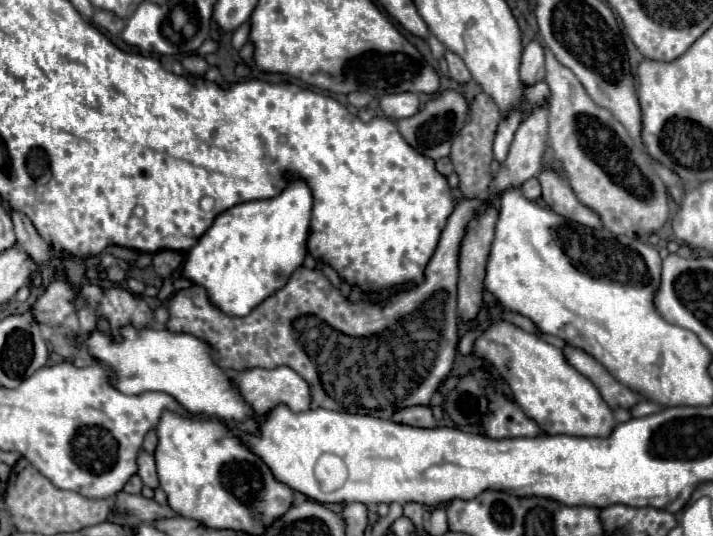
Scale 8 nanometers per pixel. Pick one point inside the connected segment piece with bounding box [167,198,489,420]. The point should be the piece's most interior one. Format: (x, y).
(363, 358)

